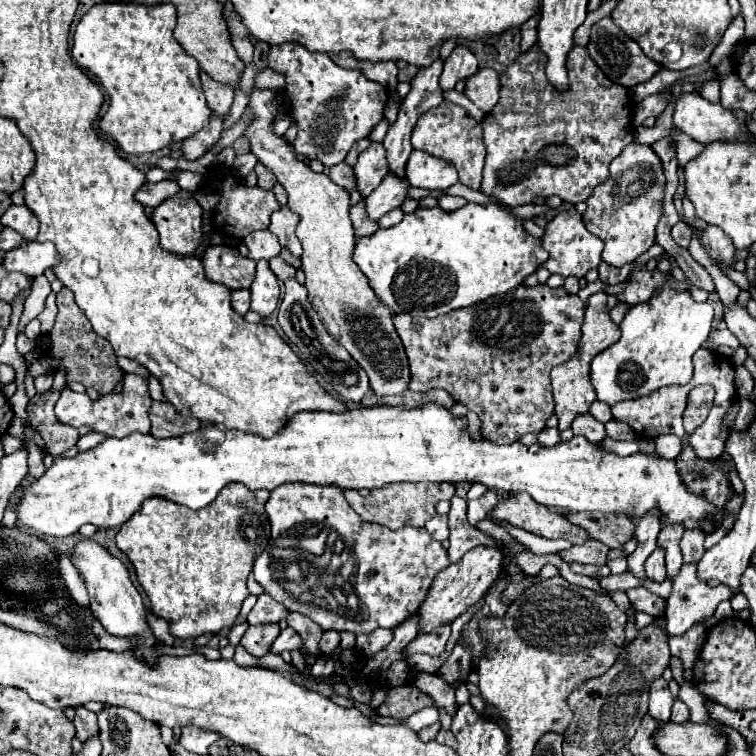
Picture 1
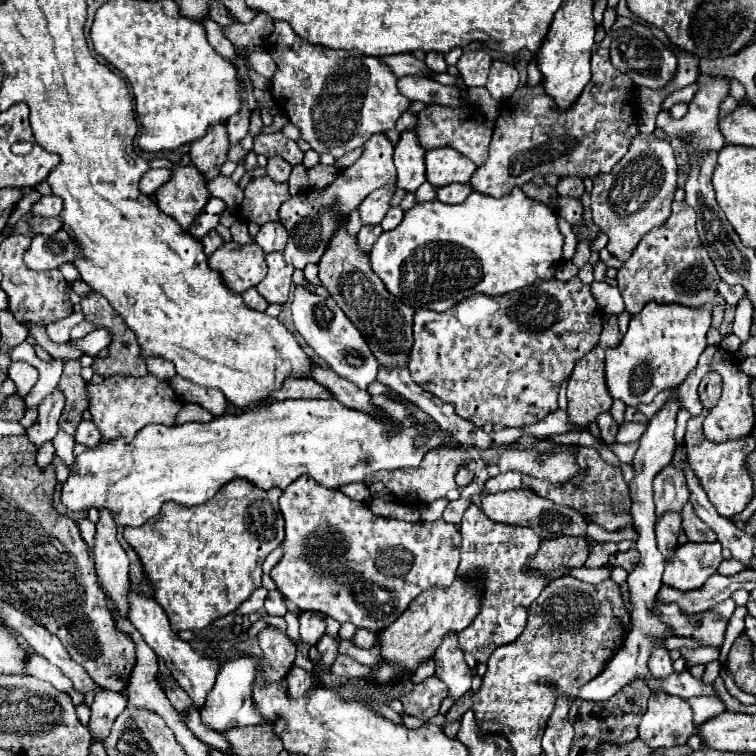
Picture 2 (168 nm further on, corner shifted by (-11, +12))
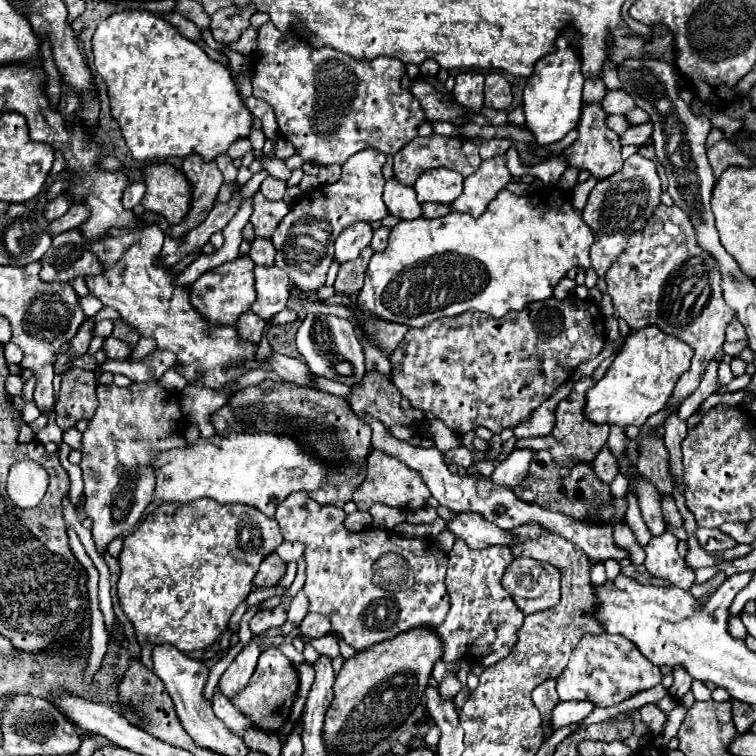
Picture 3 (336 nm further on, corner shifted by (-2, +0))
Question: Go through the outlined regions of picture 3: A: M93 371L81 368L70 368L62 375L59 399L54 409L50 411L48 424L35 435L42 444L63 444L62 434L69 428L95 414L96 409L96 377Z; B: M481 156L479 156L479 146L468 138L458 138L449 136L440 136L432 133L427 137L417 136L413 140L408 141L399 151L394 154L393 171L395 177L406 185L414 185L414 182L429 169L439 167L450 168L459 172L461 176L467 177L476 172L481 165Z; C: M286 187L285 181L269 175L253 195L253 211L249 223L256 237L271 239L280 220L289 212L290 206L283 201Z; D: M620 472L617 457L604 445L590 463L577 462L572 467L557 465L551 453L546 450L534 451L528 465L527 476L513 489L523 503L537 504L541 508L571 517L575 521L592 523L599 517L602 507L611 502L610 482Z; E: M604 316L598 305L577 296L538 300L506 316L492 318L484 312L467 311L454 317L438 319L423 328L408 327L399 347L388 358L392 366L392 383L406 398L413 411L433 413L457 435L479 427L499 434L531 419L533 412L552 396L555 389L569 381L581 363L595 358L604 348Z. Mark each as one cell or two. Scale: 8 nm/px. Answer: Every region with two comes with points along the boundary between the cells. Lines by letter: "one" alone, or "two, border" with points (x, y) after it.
A: two, border (52, 410), (55, 412), (56, 425), (64, 432)
B: one
C: two, border (258, 191), (268, 199), (282, 199)
D: two, border (590, 463), (594, 473), (604, 482), (609, 483)
E: one

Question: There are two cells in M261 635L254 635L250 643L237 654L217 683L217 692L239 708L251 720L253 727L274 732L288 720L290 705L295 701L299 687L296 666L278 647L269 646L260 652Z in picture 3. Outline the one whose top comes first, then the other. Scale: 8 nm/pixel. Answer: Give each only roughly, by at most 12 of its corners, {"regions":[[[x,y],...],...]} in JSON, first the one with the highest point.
{"regions":[[[261,635],[237,654],[217,683],[227,701],[238,697],[255,673]],[[269,646],[232,705],[253,727],[277,732],[300,683]]]}

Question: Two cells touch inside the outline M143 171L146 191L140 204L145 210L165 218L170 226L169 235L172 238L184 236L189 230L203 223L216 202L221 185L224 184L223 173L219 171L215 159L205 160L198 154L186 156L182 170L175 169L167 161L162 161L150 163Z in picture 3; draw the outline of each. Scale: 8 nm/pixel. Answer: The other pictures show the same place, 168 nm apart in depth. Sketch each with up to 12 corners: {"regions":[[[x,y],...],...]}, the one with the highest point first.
{"regions":[[[185,157],[191,208],[172,238],[203,223],[224,184],[215,159]],[[167,161],[143,171],[140,204],[179,225],[191,208],[187,177]]]}

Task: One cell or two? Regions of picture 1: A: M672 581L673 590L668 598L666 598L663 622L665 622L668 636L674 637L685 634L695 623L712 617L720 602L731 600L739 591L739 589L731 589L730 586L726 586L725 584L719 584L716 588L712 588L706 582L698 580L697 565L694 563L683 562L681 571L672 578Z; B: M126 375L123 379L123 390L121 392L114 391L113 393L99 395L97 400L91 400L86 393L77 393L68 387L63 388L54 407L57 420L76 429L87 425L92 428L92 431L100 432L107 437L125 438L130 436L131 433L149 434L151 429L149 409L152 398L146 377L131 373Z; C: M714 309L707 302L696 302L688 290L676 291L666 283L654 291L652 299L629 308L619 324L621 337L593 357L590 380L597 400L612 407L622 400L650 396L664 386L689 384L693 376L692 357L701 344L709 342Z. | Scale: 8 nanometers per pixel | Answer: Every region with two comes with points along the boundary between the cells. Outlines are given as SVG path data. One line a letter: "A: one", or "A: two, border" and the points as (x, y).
A: one
B: one
C: one

